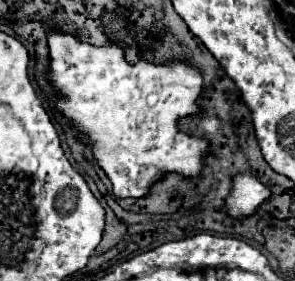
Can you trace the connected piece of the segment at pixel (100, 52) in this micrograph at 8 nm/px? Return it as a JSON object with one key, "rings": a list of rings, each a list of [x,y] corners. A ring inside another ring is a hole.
{"rings":[[[49,35],[49,57],[51,57],[51,67],[49,67],[49,79],[53,83],[53,87],[63,95],[61,101],[57,101],[57,109],[73,123],[73,127],[79,131],[79,139],[83,139],[85,143],[93,143],[95,151],[95,159],[97,159],[97,165],[103,167],[103,171],[109,175],[111,183],[113,183],[113,193],[117,199],[125,198],[141,198],[147,191],[147,183],[141,183],[139,181],[139,169],[141,167],[149,167],[149,165],[155,165],[157,169],[163,169],[159,175],[167,173],[167,171],[177,171],[177,173],[183,173],[183,175],[199,175],[201,171],[201,151],[207,149],[207,141],[203,139],[195,139],[195,137],[189,137],[185,133],[181,133],[177,129],[177,119],[179,117],[187,117],[187,115],[195,115],[197,113],[197,99],[199,99],[199,93],[201,93],[201,87],[203,87],[203,79],[201,79],[201,73],[185,63],[169,63],[169,65],[147,65],[143,61],[139,61],[137,65],[129,65],[125,59],[123,59],[123,51],[119,47],[91,47],[87,43],[81,43],[79,39],[75,39],[73,35]]]}

